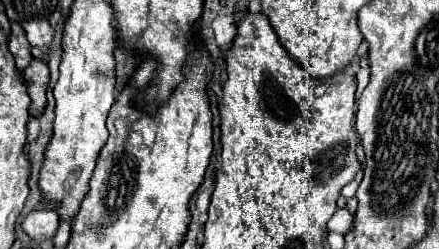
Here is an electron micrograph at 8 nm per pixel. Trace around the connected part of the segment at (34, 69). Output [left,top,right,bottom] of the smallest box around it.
[23,59,49,117]

